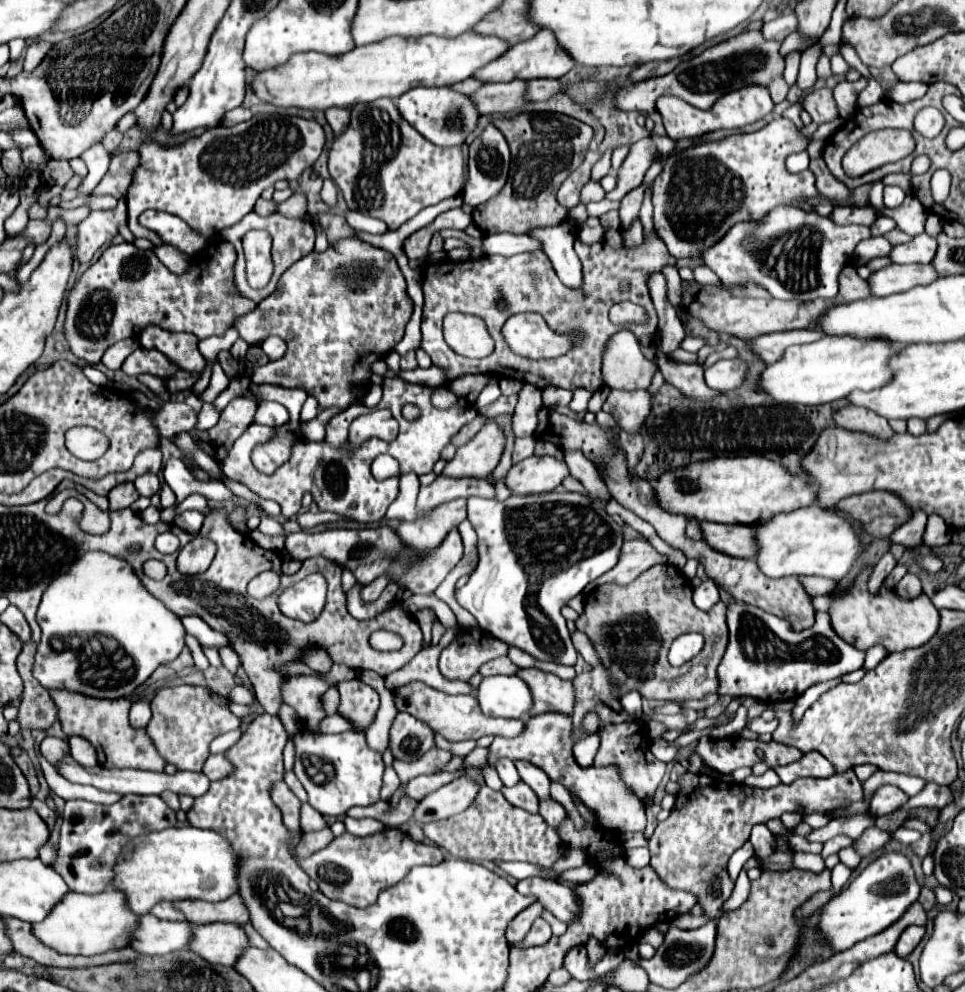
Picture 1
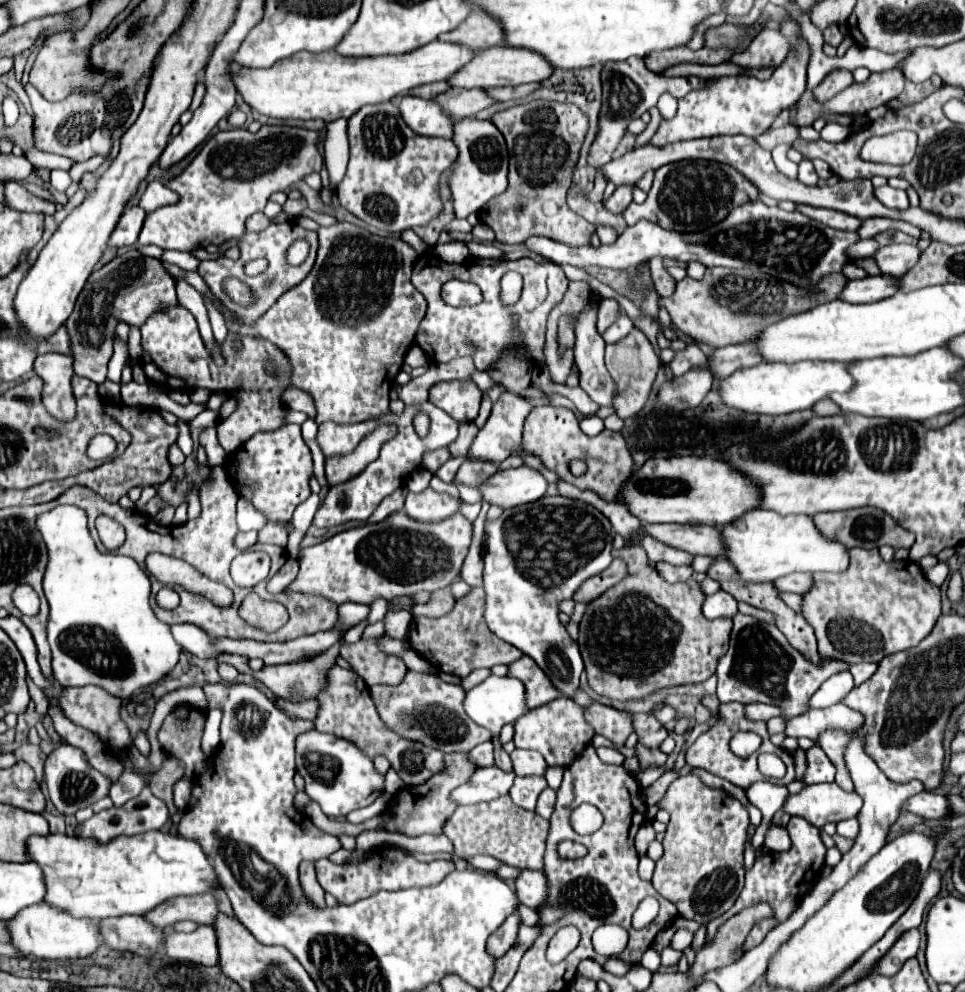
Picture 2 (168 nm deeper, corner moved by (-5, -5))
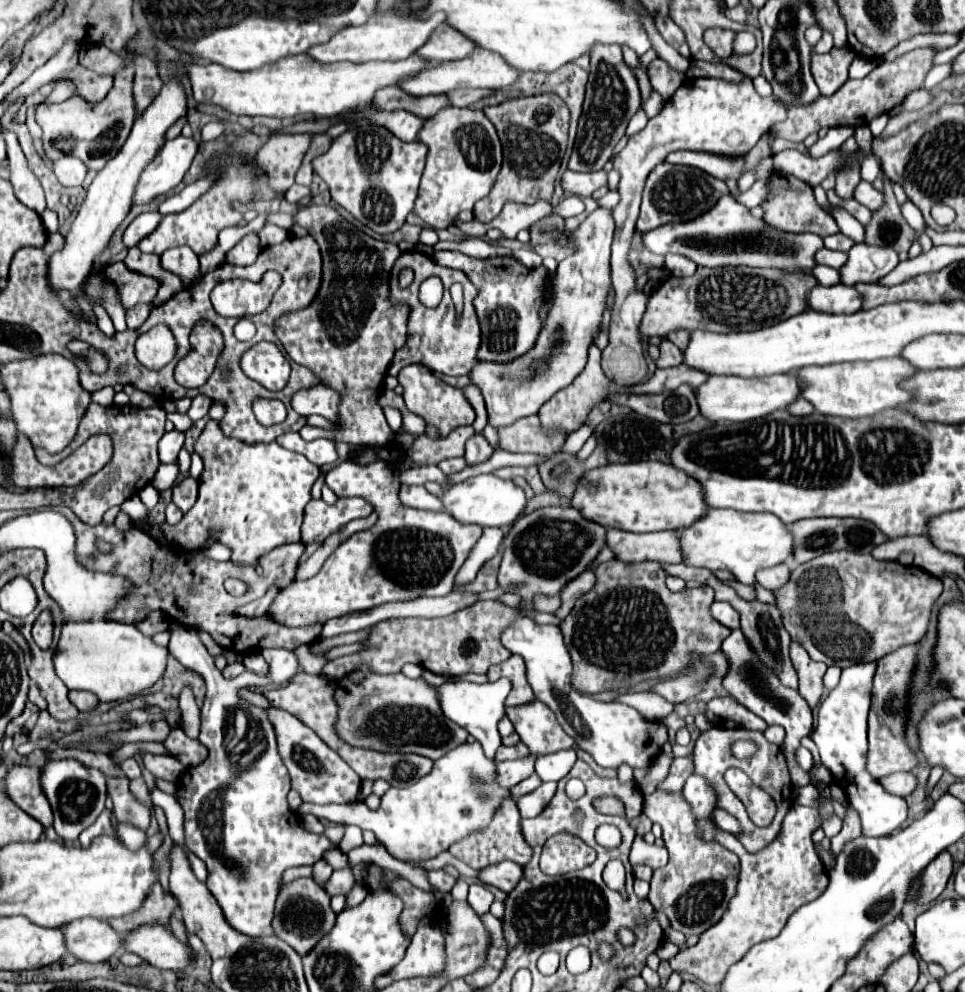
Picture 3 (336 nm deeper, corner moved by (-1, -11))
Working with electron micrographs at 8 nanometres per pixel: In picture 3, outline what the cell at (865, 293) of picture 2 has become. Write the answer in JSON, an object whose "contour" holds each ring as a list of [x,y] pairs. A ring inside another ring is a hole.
{"contour":[[[836,284],[836,286],[816,286],[810,296],[808,304],[812,310],[830,312],[830,314],[854,314],[862,308],[862,296],[856,292],[854,286]]]}

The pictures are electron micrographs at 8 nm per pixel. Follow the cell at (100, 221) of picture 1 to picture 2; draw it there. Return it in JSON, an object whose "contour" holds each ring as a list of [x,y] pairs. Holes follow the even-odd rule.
{"contour":[[[136,206],[126,208],[126,212],[122,214],[122,218],[118,222],[118,228],[110,236],[110,246],[116,246],[116,248],[132,246],[138,240],[144,218],[146,218],[146,212],[142,208],[136,208]]]}

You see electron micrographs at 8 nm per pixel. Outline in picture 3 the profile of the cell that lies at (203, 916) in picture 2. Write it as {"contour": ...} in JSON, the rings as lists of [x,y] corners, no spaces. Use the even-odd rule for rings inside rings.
{"contour":[[[156,884],[140,910],[130,916],[110,918],[108,922],[120,934],[128,934],[142,924],[170,924],[174,912],[178,912],[178,900],[170,890],[164,890],[160,884]]]}

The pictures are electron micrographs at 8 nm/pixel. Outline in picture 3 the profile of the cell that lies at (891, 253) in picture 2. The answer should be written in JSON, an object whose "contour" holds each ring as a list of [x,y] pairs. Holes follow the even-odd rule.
{"contour":[[[856,244],[848,254],[848,262],[844,268],[840,268],[842,282],[848,286],[854,286],[856,282],[876,282],[894,270],[900,262],[896,250],[880,246]]]}

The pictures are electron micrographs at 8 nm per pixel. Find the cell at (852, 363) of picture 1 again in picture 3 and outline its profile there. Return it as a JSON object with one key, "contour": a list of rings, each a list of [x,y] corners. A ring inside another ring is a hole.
{"contour":[[[776,374],[764,378],[742,376],[712,376],[696,390],[700,414],[712,422],[748,422],[764,418],[774,410],[788,410],[788,406],[802,396],[802,380],[796,374]]]}

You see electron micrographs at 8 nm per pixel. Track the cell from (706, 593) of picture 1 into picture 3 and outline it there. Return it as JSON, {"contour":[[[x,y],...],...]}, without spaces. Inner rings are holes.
{"contour":[[[714,602],[710,606],[710,614],[724,626],[728,626],[730,630],[738,628],[740,626],[740,616],[738,612],[728,604],[728,602]]]}

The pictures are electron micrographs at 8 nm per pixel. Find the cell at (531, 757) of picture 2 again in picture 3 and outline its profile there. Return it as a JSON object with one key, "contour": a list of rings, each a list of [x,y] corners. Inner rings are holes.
{"contour":[[[518,742],[516,746],[500,746],[496,752],[496,760],[518,760],[518,758],[528,758],[530,752],[526,750],[526,746],[522,742]]]}

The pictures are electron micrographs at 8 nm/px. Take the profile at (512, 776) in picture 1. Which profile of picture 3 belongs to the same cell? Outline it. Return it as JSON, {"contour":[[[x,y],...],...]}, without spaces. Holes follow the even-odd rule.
{"contour":[[[502,678],[498,682],[486,682],[486,684],[474,684],[474,682],[446,682],[438,688],[440,692],[440,704],[444,710],[444,716],[450,718],[452,722],[460,724],[462,728],[466,728],[484,748],[486,758],[494,760],[496,750],[502,744],[502,738],[498,731],[498,722],[506,716],[506,698],[510,694],[512,686],[510,680]]]}

